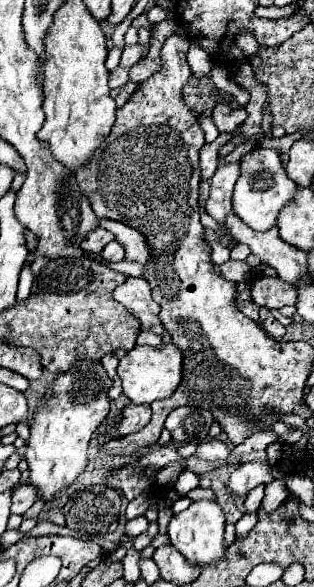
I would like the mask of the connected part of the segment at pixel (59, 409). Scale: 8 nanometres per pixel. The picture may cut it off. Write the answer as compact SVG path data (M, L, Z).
M80 361L72 371L60 375L48 389L48 401L34 415L30 423L28 439L28 483L38 489L38 499L44 503L56 503L60 493L74 483L74 479L86 469L88 449L92 433L106 419L110 399L108 389L112 381L106 375L102 363Z

